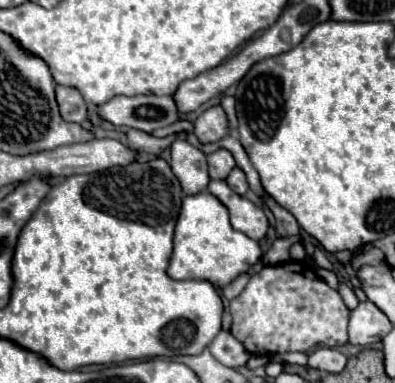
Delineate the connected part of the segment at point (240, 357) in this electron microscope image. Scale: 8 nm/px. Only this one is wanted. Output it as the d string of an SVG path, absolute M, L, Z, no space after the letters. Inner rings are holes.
M219 331L219 335L209 345L209 351L219 363L223 363L227 367L241 367L251 357L247 353L247 349L243 347L243 343L239 343L231 335L231 331Z

